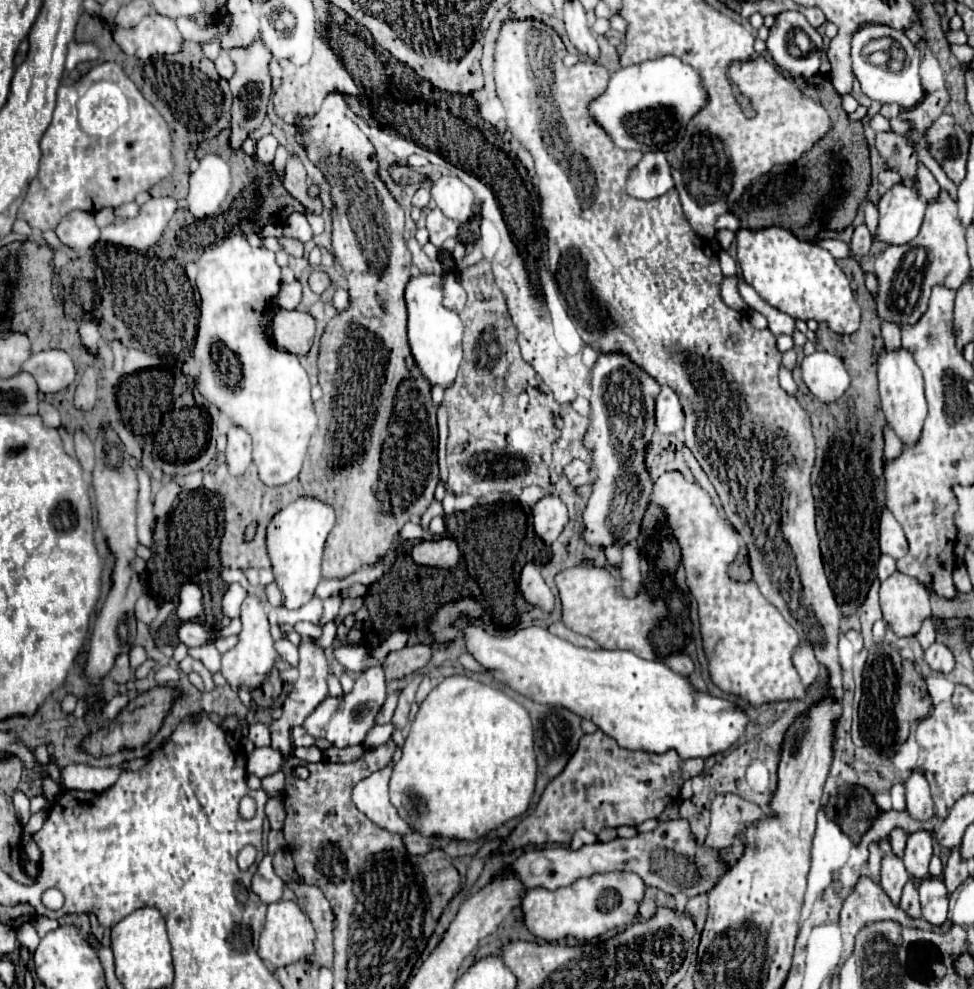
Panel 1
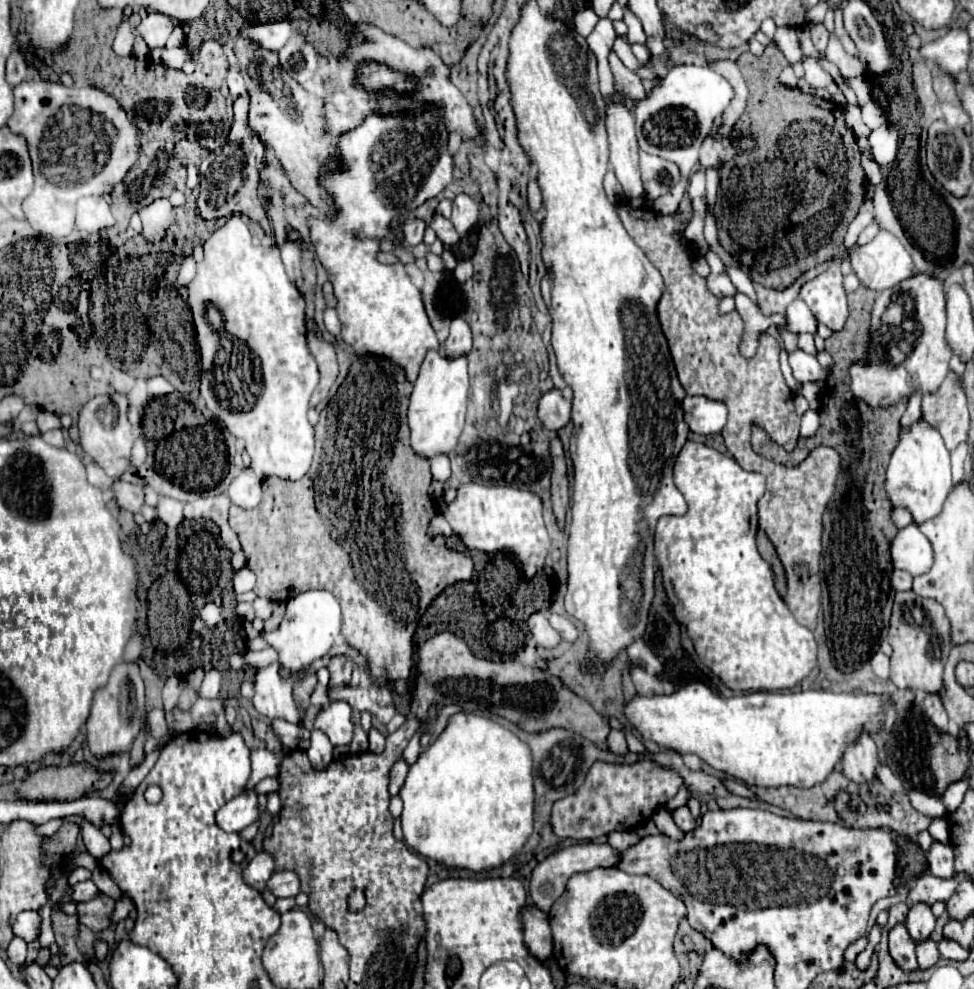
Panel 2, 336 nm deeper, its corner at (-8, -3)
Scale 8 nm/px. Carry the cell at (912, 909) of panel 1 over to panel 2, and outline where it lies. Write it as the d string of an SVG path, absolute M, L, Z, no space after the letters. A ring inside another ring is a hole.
M932 939L918 941L918 943L916 943L916 955L918 955L918 965L920 965L922 969L932 967L934 963L940 961L940 953L938 953L936 943L934 943Z

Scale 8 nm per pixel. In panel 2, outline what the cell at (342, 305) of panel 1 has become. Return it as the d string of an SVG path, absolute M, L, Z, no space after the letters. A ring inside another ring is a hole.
M328 307L328 309L324 311L324 325L326 325L326 329L328 329L334 337L340 335L340 319L338 319L338 315L336 315L336 311L334 311L332 307Z

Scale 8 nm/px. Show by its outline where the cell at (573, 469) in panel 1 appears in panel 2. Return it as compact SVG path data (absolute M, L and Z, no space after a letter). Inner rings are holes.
M554 439L550 445L552 453L552 503L554 503L554 515L558 523L564 521L566 509L570 505L570 489L568 489L568 475L566 475L566 459L560 439Z

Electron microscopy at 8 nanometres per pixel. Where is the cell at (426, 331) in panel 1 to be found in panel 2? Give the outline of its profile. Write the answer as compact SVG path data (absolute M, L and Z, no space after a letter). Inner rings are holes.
M438 349L428 351L420 367L420 375L414 383L414 391L410 395L410 409L408 409L410 443L412 443L414 453L432 457L436 453L452 451L464 427L466 403L468 403L466 355L458 355L450 359L444 351L438 351Z

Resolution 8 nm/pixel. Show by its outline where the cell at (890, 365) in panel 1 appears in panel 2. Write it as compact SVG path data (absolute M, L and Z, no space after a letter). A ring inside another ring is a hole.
M924 417L916 419L912 425L900 429L898 445L890 457L886 473L886 493L894 507L906 507L916 523L932 519L940 513L944 499L952 487L950 473L950 453L944 445L940 431L926 423Z

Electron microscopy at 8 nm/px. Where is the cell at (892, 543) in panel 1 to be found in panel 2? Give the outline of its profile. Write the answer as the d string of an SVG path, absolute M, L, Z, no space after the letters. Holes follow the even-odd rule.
M912 523L896 533L890 551L892 565L896 569L908 571L914 577L926 573L932 567L932 545Z

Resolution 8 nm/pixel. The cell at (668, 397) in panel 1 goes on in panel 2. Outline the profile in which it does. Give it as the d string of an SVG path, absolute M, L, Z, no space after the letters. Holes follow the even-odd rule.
M686 397L682 401L684 421L692 433L698 435L714 435L720 433L726 425L726 407L720 401L712 401L706 397Z

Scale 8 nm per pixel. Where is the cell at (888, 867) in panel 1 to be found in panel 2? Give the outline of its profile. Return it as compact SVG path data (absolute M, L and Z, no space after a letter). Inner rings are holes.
M898 923L896 927L890 929L888 941L890 941L890 955L902 969L912 971L918 967L914 953L914 939L910 939L910 933L906 931L904 923Z

